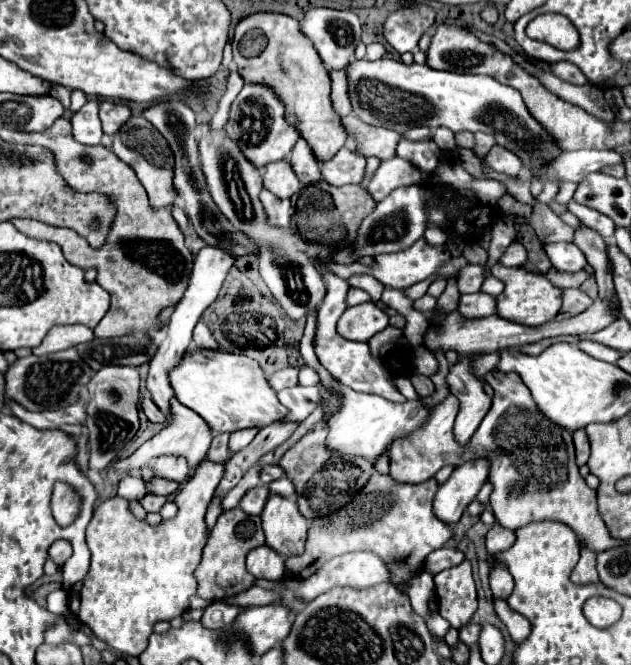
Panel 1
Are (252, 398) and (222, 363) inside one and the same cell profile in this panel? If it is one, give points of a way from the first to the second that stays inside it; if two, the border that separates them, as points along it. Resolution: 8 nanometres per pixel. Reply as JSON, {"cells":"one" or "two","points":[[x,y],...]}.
{"cells":"one","points":[[232,385]]}

